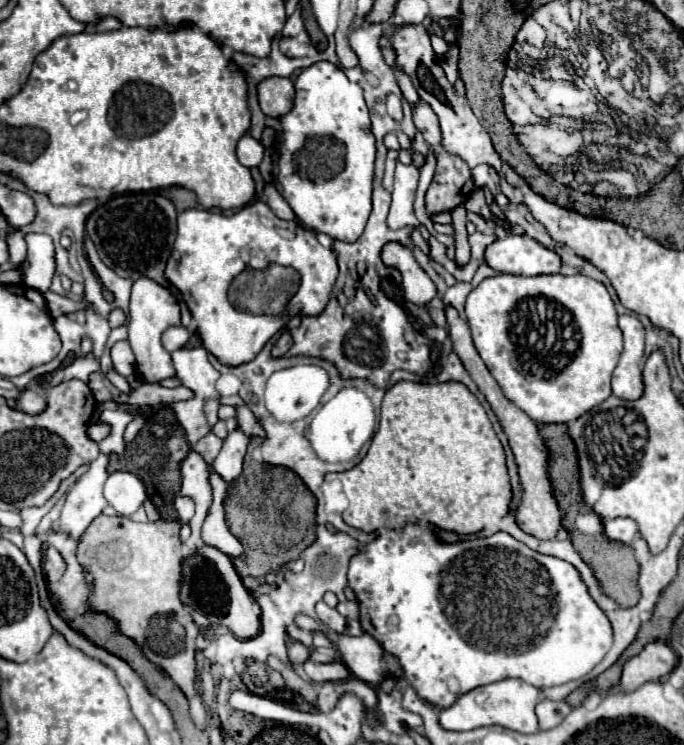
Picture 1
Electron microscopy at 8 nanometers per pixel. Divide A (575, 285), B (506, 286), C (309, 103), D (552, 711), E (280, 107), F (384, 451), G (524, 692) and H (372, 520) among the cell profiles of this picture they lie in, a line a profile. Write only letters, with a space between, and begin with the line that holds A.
A B
C
D
E
F H
G

